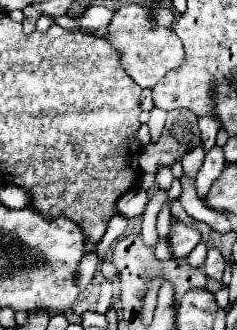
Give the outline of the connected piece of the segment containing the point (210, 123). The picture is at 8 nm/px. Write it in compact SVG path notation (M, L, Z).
M208 114L208 116L202 116L198 118L198 126L200 126L200 132L202 132L202 146L204 146L204 152L212 150L216 146L216 134L220 130L220 122L214 114Z

